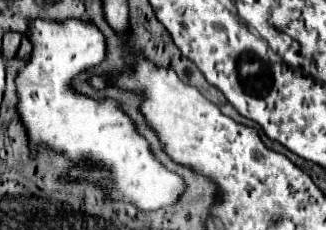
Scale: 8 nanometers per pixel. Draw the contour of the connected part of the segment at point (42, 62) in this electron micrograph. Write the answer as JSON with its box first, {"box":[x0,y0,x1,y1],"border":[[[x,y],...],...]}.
{"box":[17,19,183,211],"border":[[[35,19],[31,21],[31,33],[27,35],[33,43],[33,53],[25,67],[17,73],[17,91],[19,91],[19,115],[27,127],[29,133],[29,145],[35,147],[37,143],[47,143],[49,147],[55,147],[63,151],[73,161],[79,159],[95,159],[105,169],[103,171],[87,171],[87,169],[71,169],[73,177],[85,177],[89,181],[101,183],[109,187],[111,199],[121,199],[131,205],[135,205],[141,211],[155,211],[159,207],[175,205],[179,199],[179,193],[183,193],[183,181],[179,175],[167,171],[159,161],[155,161],[153,153],[147,149],[147,141],[135,133],[133,123],[125,113],[119,111],[115,101],[93,101],[89,97],[75,95],[69,85],[75,75],[99,65],[105,59],[105,39],[99,29],[95,29],[91,23],[83,23],[79,19],[67,19],[63,23],[49,23]]]}

